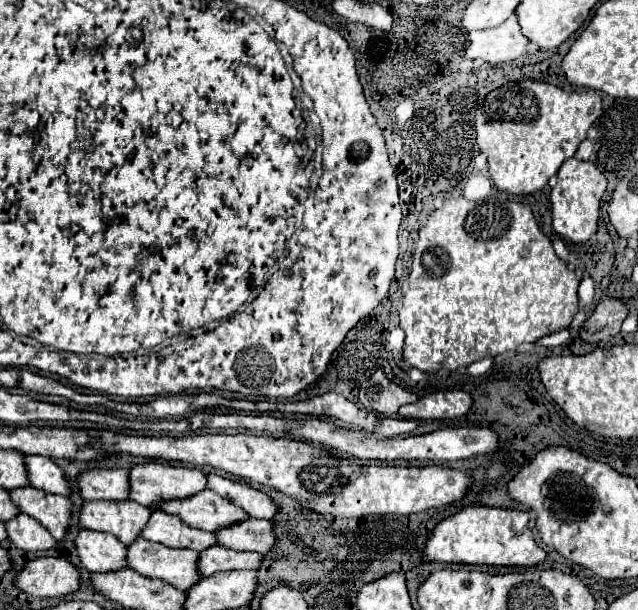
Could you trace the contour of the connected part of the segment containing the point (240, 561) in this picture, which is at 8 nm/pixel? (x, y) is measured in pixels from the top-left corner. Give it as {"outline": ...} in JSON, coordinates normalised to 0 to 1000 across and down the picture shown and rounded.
{"outline":[[[331,897],[328,903],[315,903],[312,913],[312,936],[318,946],[331,946],[337,939],[350,936],[368,936],[368,933],[406,933],[412,913],[406,907],[378,907],[356,897]]]}

